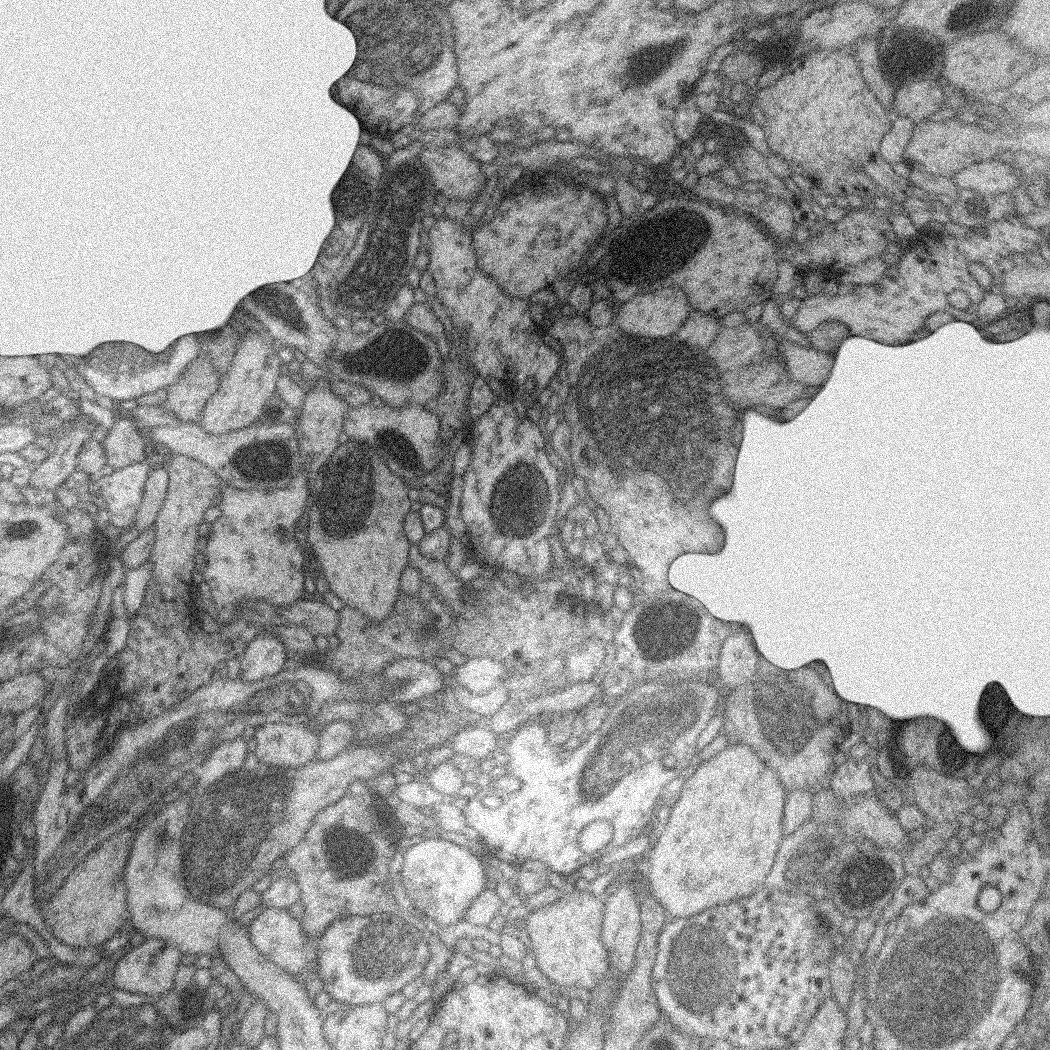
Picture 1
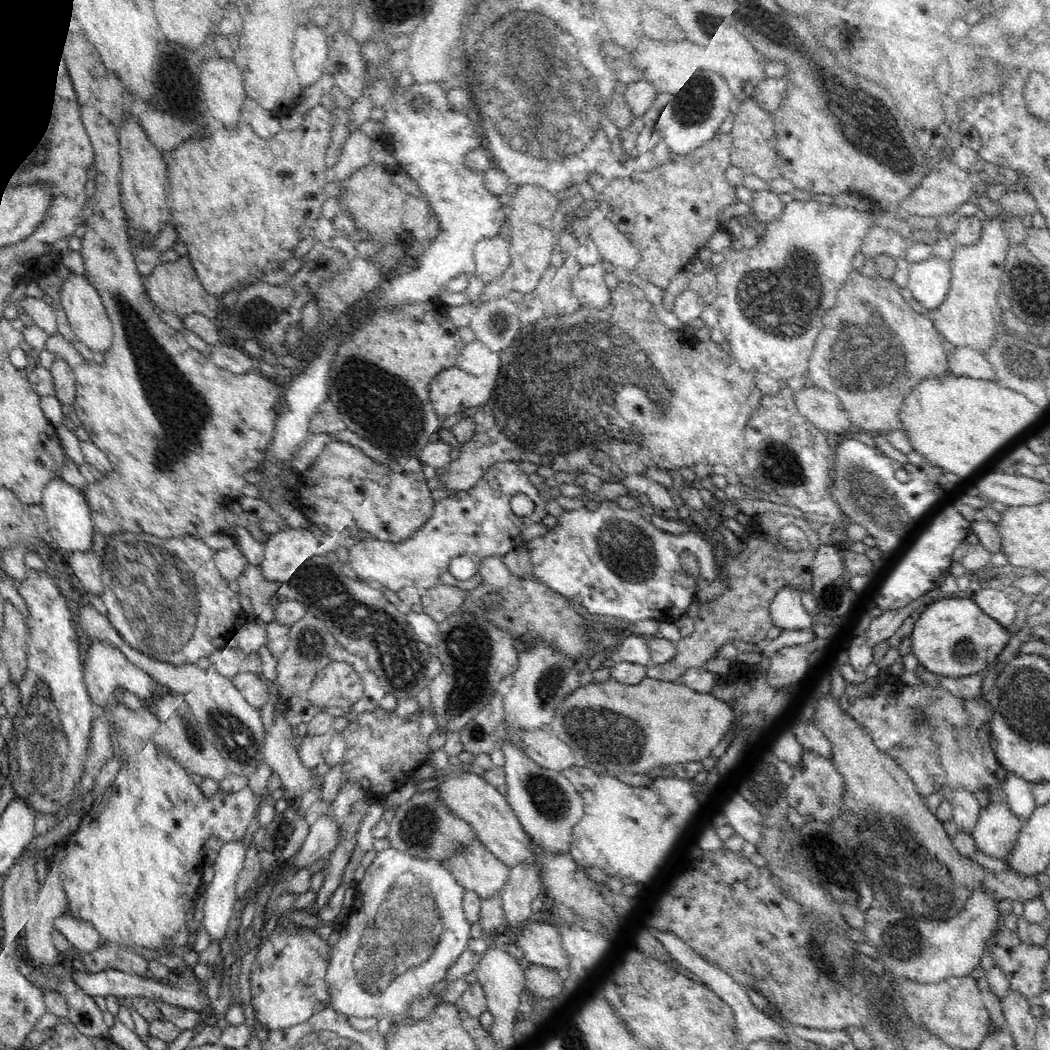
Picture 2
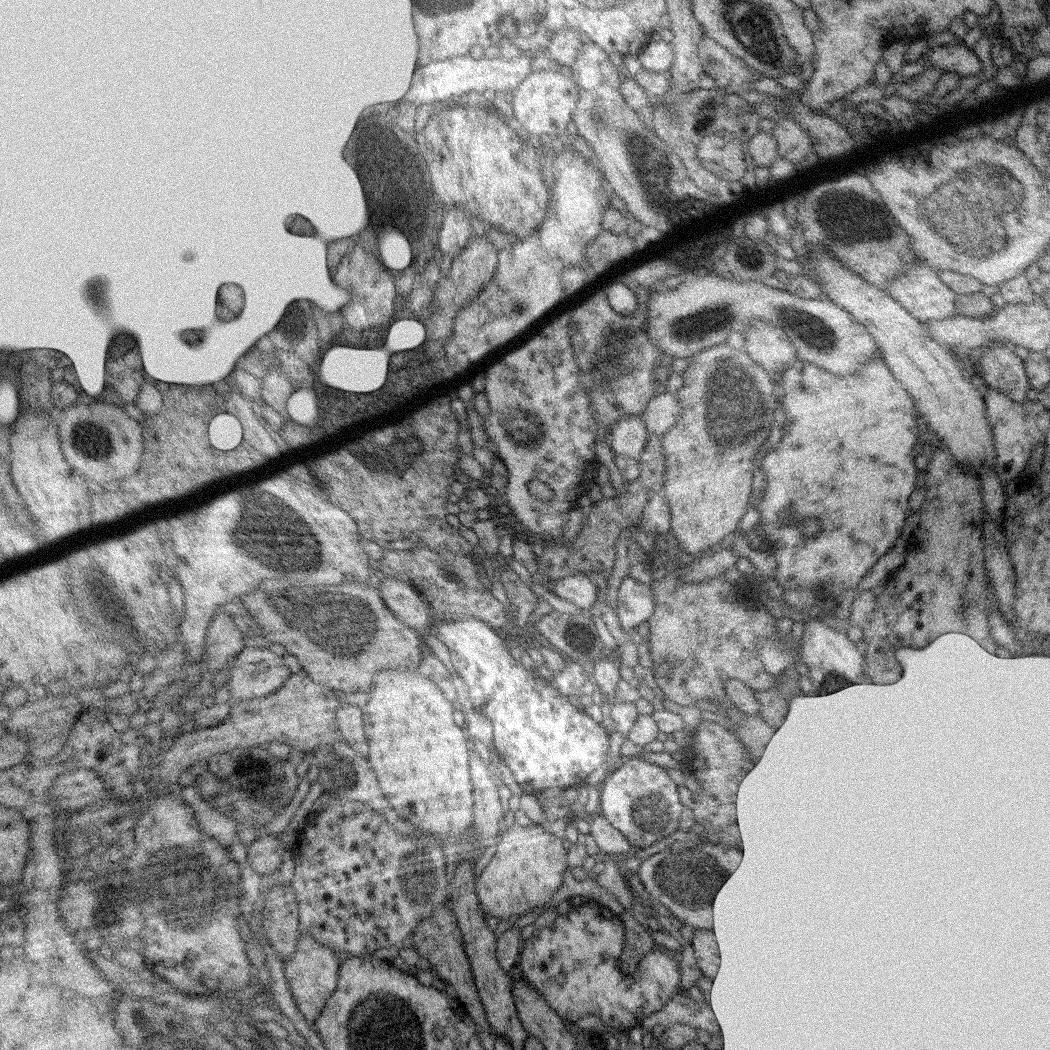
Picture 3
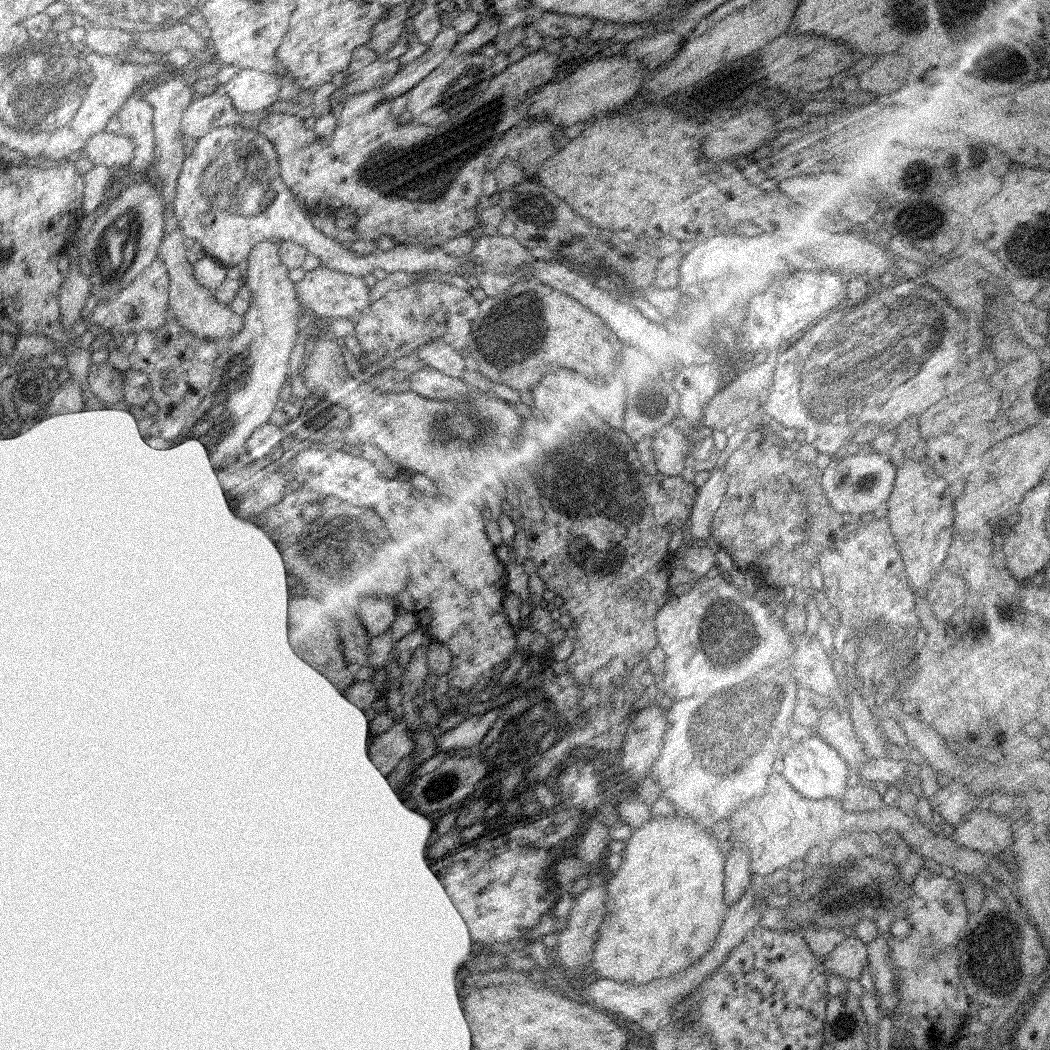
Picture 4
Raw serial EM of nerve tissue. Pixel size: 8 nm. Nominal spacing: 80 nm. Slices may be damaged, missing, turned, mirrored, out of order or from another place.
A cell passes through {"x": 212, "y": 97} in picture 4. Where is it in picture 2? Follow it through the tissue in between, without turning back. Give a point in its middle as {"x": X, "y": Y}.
{"x": 87, "y": 568}

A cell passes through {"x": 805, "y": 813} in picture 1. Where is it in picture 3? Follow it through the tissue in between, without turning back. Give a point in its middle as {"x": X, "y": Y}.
{"x": 350, "y": 720}

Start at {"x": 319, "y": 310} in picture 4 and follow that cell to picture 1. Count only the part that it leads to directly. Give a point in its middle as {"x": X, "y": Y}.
{"x": 454, "y": 173}

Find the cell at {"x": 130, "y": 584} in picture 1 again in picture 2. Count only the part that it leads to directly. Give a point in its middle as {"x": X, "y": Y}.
{"x": 753, "y": 1023}

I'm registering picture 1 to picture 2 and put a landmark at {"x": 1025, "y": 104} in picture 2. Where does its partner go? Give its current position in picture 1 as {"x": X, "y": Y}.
{"x": 1039, "y": 869}

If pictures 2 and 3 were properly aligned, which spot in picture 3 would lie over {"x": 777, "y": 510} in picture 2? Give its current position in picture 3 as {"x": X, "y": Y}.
{"x": 496, "y": 571}

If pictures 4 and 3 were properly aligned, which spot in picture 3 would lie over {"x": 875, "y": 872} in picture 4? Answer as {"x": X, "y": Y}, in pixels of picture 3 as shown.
{"x": 219, "y": 789}

